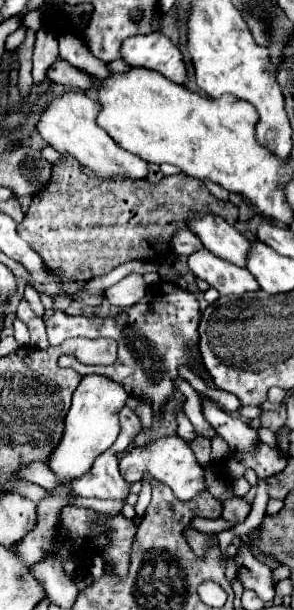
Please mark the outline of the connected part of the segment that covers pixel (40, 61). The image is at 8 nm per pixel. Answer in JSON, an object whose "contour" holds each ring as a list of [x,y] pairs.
{"contour":[[[40,29],[36,35],[36,47],[34,47],[34,67],[32,77],[34,85],[40,85],[46,79],[48,69],[58,61],[58,39],[52,31]]]}

